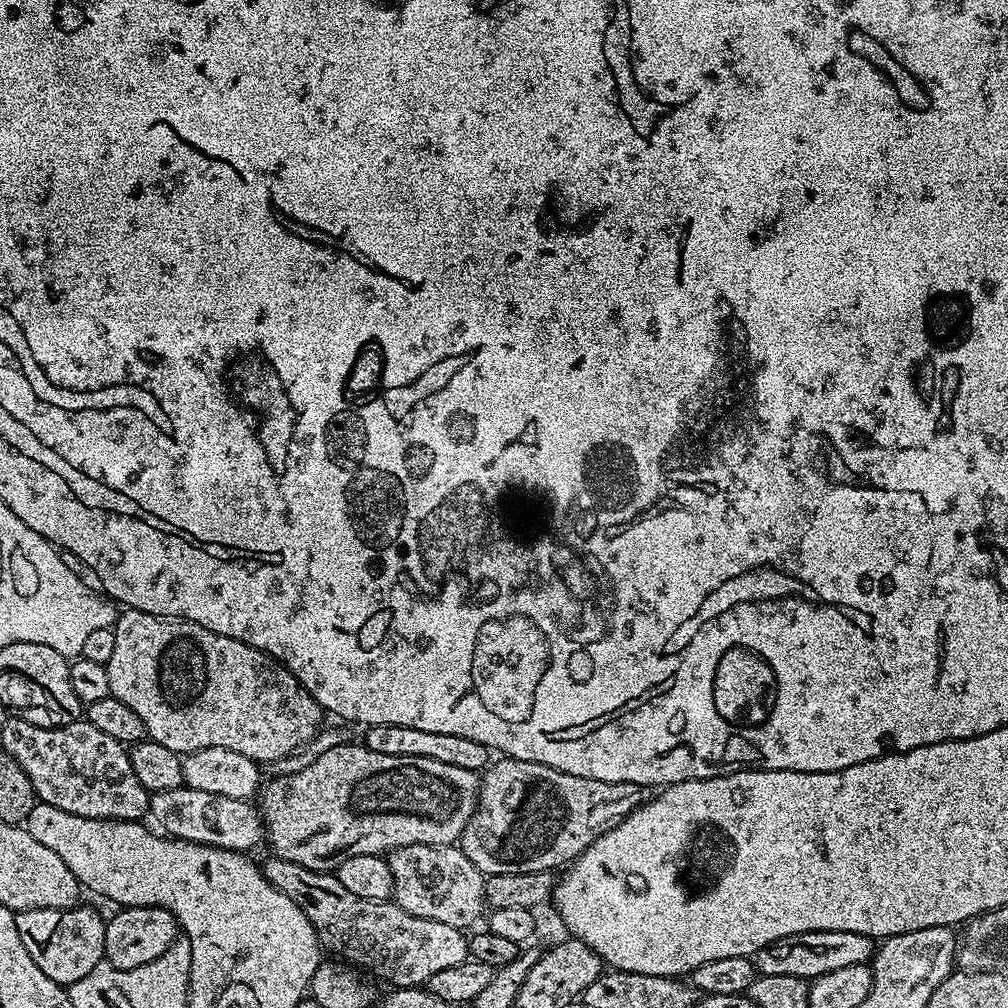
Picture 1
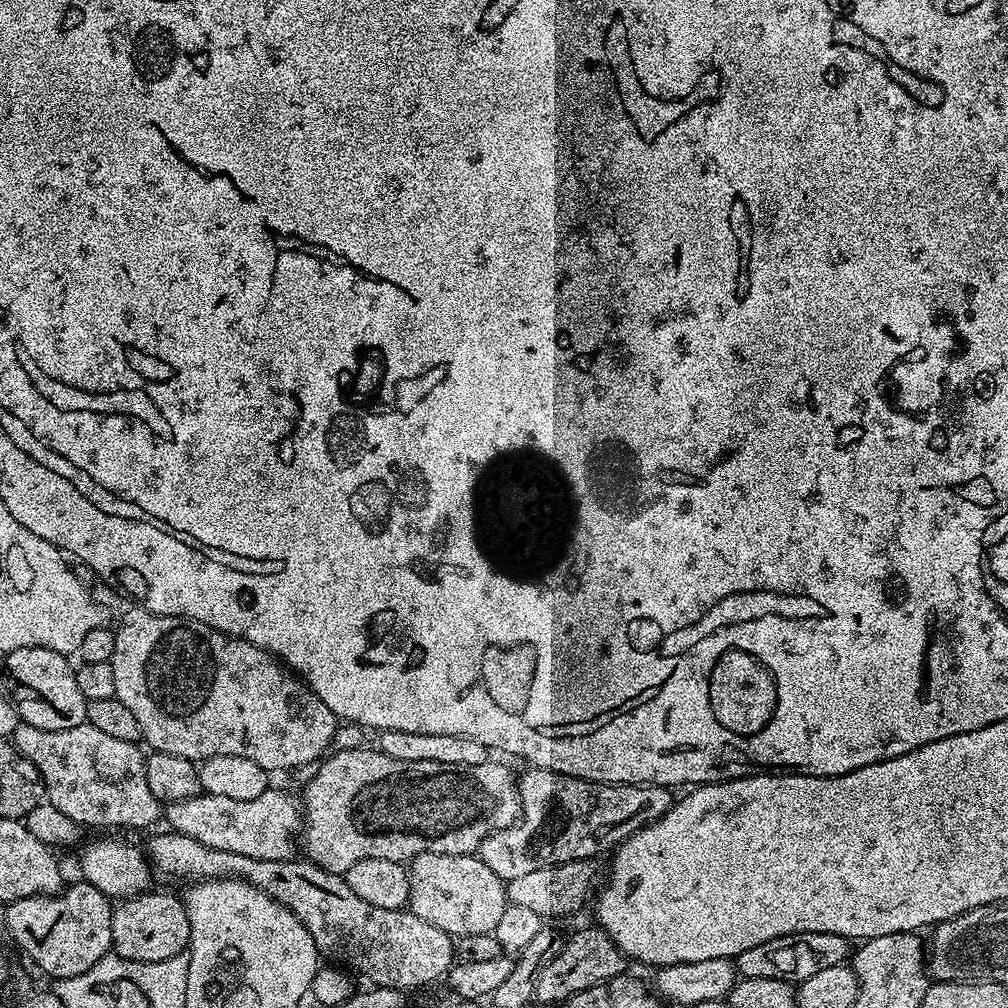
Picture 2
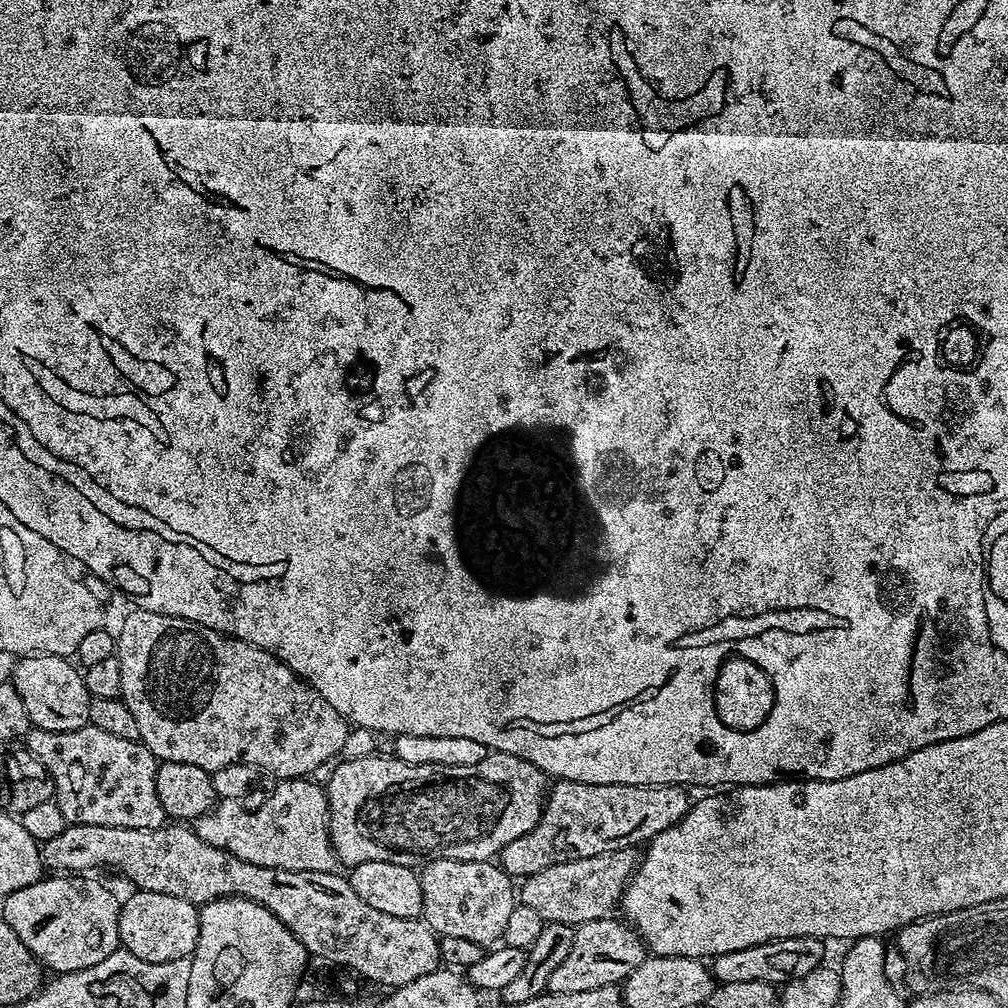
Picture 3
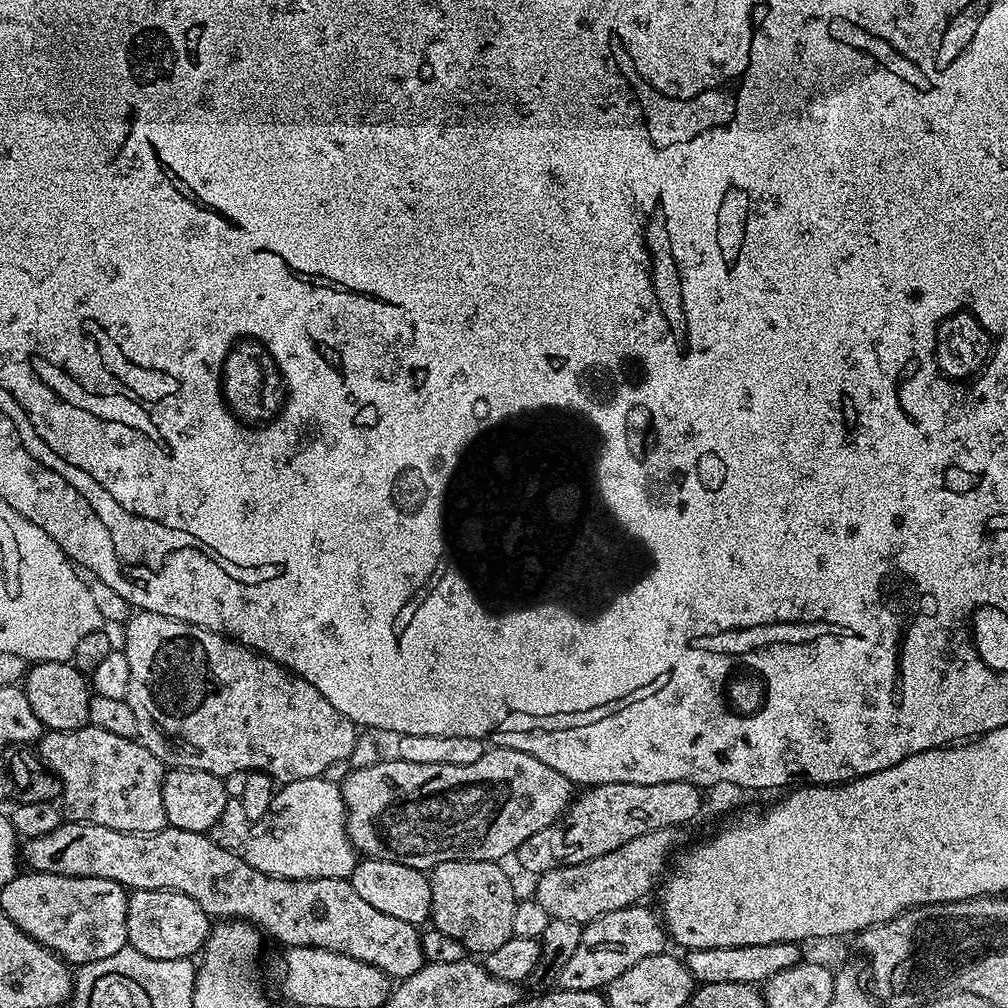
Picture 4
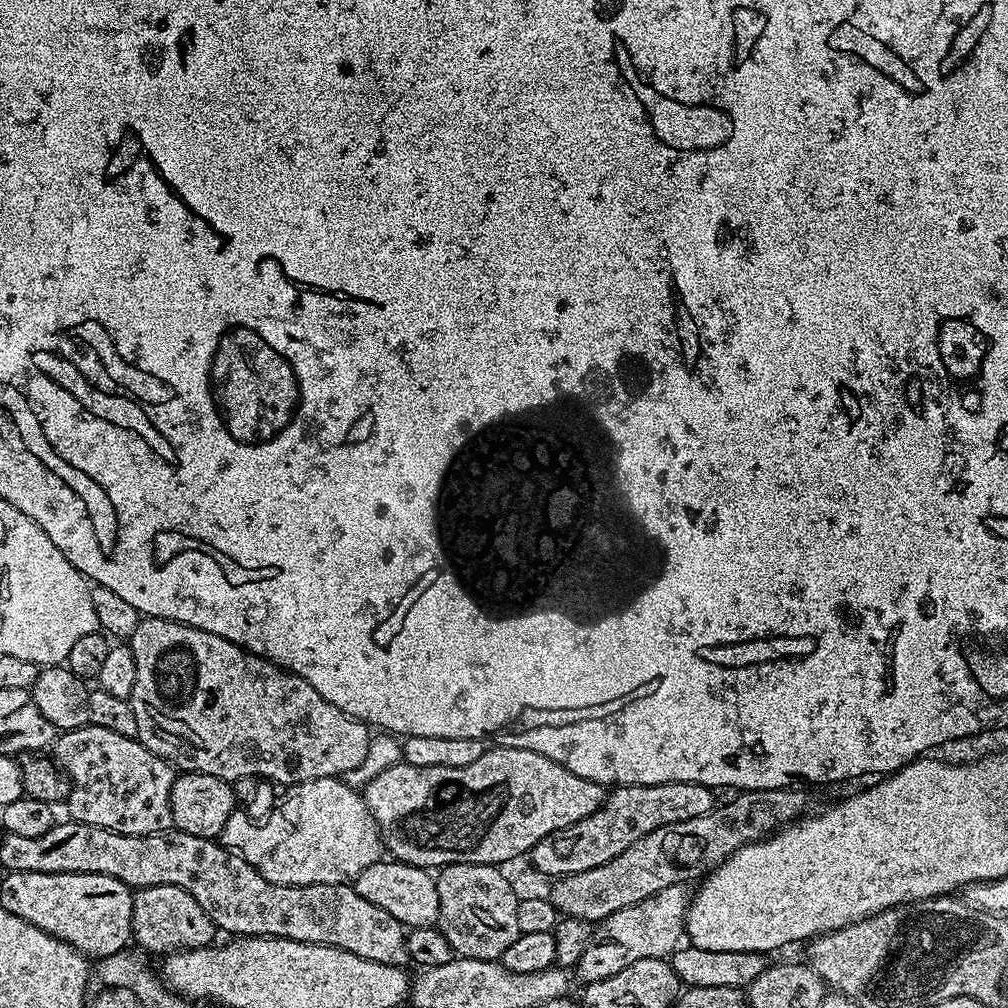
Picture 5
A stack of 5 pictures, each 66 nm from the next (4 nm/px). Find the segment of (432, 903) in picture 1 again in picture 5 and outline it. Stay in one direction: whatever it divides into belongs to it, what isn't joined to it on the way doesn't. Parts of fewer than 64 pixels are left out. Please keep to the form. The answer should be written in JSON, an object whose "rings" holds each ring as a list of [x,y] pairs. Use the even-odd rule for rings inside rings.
{"rings":[[[446,864],[435,873],[440,899],[438,927],[446,934],[446,942],[456,951],[457,957],[466,960],[499,961],[506,946],[514,946],[514,938],[520,936],[518,930],[518,902],[521,897],[512,889],[512,884],[494,864]]]}

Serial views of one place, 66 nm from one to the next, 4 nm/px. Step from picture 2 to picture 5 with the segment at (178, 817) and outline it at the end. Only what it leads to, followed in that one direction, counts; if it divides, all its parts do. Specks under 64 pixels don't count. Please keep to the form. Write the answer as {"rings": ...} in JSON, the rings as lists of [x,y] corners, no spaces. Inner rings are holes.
{"rings":[[[331,776],[330,778],[314,778],[310,782],[302,782],[301,784],[291,785],[287,789],[288,792],[280,800],[280,805],[273,810],[268,816],[268,824],[255,824],[244,810],[235,810],[229,816],[229,820],[225,824],[223,832],[218,837],[218,843],[226,850],[230,850],[234,854],[238,854],[238,858],[242,858],[248,864],[253,864],[256,869],[264,875],[270,882],[275,884],[285,884],[286,886],[310,886],[311,884],[352,884],[358,878],[358,874],[362,874],[362,870],[366,870],[366,866],[378,863],[382,859],[382,841],[380,839],[380,831],[378,830],[374,818],[370,814],[370,810],[366,806],[363,795],[357,789],[343,783],[340,778]]]}

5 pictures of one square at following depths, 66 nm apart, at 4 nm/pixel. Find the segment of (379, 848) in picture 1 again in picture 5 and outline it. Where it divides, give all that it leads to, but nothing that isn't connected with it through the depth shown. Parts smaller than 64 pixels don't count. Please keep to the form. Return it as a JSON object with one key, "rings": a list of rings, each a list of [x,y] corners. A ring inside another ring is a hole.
{"rings":[[[492,746],[485,750],[482,758],[470,762],[470,766],[462,766],[461,768],[455,768],[454,766],[410,766],[403,762],[396,763],[388,769],[382,770],[377,777],[365,784],[362,795],[380,831],[383,847],[391,859],[400,860],[403,864],[413,864],[419,868],[439,870],[446,864],[494,864],[504,866],[507,860],[516,860],[523,852],[524,855],[531,853],[532,847],[538,842],[542,842],[542,838],[552,836],[558,830],[562,830],[566,826],[594,814],[594,810],[598,810],[604,805],[606,788],[605,785],[598,782],[590,782],[590,778],[578,778],[578,774],[574,774],[574,770],[566,770],[566,766],[562,766],[534,750]]]}

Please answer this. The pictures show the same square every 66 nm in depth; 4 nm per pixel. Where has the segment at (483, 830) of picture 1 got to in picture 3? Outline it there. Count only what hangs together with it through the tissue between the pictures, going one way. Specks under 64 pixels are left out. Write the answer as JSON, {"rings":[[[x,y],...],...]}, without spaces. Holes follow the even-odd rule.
{"rings":[[[556,780],[544,802],[540,820],[522,838],[500,851],[498,863],[509,876],[523,878],[546,870],[553,862],[570,862],[619,848],[643,845],[678,823],[690,807],[689,789],[679,784],[583,784]]]}

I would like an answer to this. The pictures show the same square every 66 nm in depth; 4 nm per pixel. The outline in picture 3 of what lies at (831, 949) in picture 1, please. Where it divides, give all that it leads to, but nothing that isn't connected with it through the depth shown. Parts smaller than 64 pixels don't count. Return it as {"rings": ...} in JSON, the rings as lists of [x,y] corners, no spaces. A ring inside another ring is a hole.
{"rings":[[[791,936],[778,938],[770,942],[762,942],[758,946],[746,946],[746,950],[730,950],[730,954],[722,954],[711,961],[713,976],[721,984],[726,982],[766,982],[783,986],[799,976],[810,974],[821,967],[824,960],[825,941],[819,936]]]}

